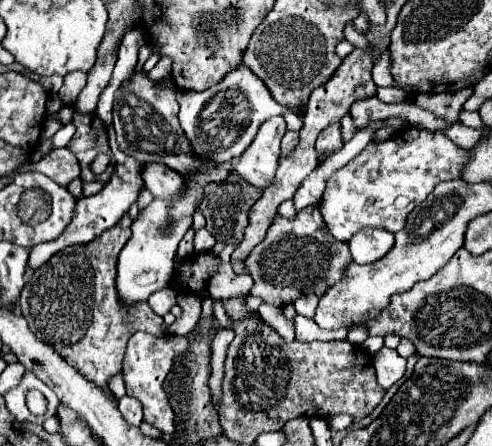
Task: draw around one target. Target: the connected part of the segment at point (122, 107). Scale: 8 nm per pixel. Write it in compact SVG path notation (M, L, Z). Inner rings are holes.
M133 72L133 78L123 84L125 92L115 92L113 104L113 128L117 132L119 148L137 158L139 162L165 162L185 178L193 178L193 182L217 182L229 176L227 166L219 168L203 168L201 160L191 156L189 142L179 126L177 112L179 104L175 98L175 86L159 86L159 82L147 78L147 72Z

